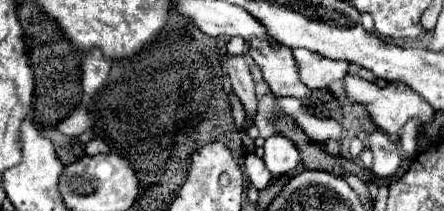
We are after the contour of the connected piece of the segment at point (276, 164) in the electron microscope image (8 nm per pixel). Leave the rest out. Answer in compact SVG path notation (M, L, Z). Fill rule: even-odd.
M272 135L264 143L264 165L272 177L286 175L294 171L300 163L300 151L296 145L284 135Z

